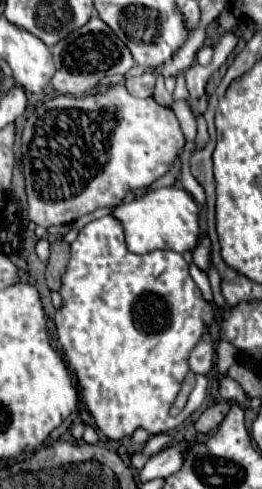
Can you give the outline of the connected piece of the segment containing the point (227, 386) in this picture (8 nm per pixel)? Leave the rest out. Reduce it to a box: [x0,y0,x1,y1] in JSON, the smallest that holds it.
[220,376,246,404]

